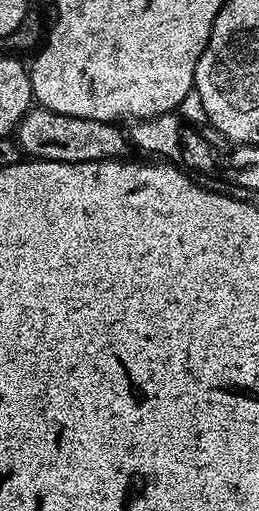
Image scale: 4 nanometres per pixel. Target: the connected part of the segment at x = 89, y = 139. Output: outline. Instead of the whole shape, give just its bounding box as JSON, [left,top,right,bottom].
[17,105,131,163]

